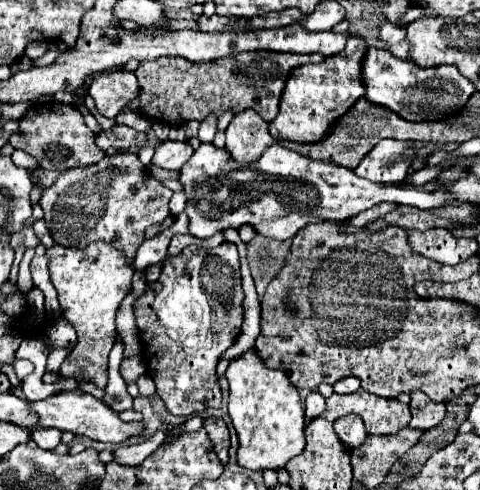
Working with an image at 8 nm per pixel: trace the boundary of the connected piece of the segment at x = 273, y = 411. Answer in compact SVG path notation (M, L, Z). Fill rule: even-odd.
M254 349L232 361L226 371L230 383L228 413L238 433L238 465L252 471L280 471L292 457L304 451L304 409L298 389L292 387L286 373L266 369Z

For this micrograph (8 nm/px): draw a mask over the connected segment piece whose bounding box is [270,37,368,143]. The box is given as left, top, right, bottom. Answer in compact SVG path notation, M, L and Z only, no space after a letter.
M350 37L346 49L336 57L326 57L320 65L302 65L290 75L282 99L280 113L270 123L270 133L276 141L320 141L320 137L332 131L332 125L342 117L358 99L364 97L364 85L360 85L360 61L368 51L366 43L358 37Z

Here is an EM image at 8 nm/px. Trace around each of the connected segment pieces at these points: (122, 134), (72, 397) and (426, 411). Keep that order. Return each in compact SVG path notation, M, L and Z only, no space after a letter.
M114 125L108 131L100 131L96 135L96 145L106 151L110 147L114 149L128 149L128 151L138 151L146 143L146 133L140 133L128 125Z
M64 391L58 395L50 395L42 401L32 401L30 407L40 415L40 425L54 427L60 431L70 431L74 435L84 435L94 441L108 441L108 443L122 443L130 437L140 437L146 429L146 425L140 423L124 423L118 413L114 413L108 405L104 405L100 399L82 393L82 391Z
M414 391L412 401L410 401L410 411L412 411L410 427L418 427L418 429L426 431L426 429L432 429L434 425L438 425L444 419L446 405L444 403L434 403L424 393Z

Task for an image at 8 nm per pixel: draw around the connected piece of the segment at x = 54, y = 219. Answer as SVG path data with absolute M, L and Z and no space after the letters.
M134 153L104 157L100 163L84 169L64 171L40 197L46 227L58 245L84 249L94 241L108 241L128 257L136 257L144 233L150 225L160 225L168 215L172 191L156 181Z

